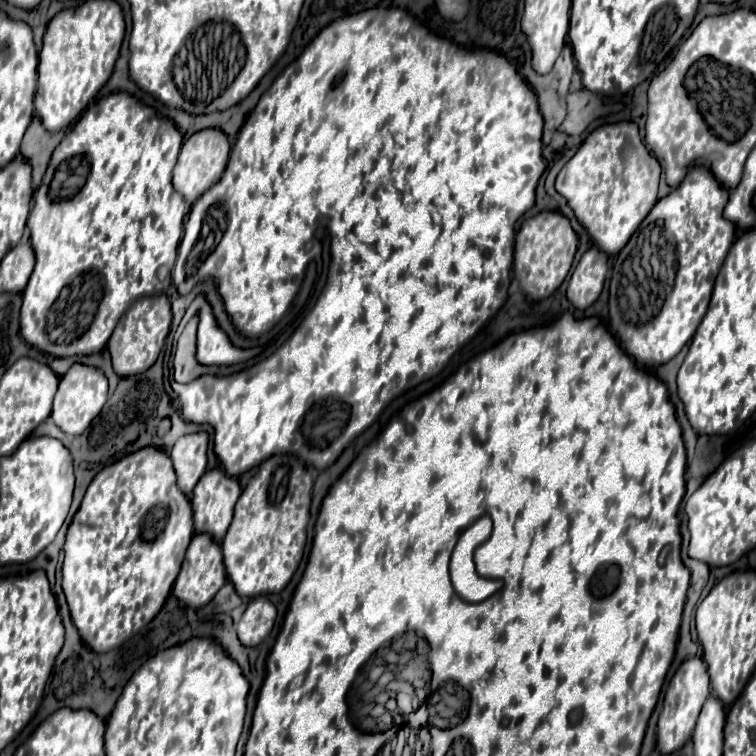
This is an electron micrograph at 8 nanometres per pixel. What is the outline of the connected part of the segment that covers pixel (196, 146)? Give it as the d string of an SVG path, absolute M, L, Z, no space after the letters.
M204 129L184 139L178 163L174 167L172 183L176 191L192 205L204 191L208 191L208 187L212 187L212 183L216 183L216 179L220 179L228 163L228 153L230 153L230 141L220 129Z

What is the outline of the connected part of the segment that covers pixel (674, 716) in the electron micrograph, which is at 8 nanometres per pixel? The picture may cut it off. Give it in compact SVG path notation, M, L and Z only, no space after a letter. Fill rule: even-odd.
M692 657L692 659L684 661L678 667L678 671L674 673L674 677L668 685L668 691L664 695L662 713L660 713L660 719L658 719L656 747L662 755L672 755L680 747L684 747L684 743L692 737L696 719L698 719L700 709L702 709L702 705L706 703L708 697L710 697L710 679L708 679L704 661L700 657Z

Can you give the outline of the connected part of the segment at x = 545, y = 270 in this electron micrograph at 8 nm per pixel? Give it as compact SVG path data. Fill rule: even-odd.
M542 211L536 217L526 219L516 235L514 249L514 275L518 279L520 289L534 301L550 297L566 279L576 255L576 247L578 237L562 213Z

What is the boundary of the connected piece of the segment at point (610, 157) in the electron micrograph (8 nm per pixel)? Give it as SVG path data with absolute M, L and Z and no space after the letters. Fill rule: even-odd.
M636 123L604 125L588 135L578 153L562 167L556 191L572 207L592 243L608 255L618 255L658 201L662 167L646 151Z

